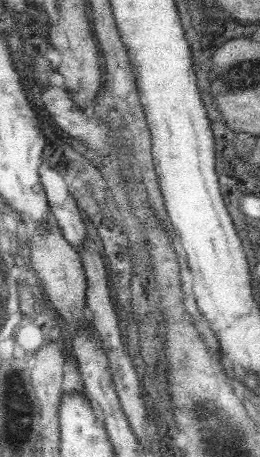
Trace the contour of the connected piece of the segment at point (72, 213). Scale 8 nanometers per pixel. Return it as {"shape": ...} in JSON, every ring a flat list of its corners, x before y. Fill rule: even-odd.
{"shape":[[70,193,66,195,60,207,49,208,52,221,60,231,62,237,78,252,82,249,82,241,87,239,85,232,85,218,80,213]]}

